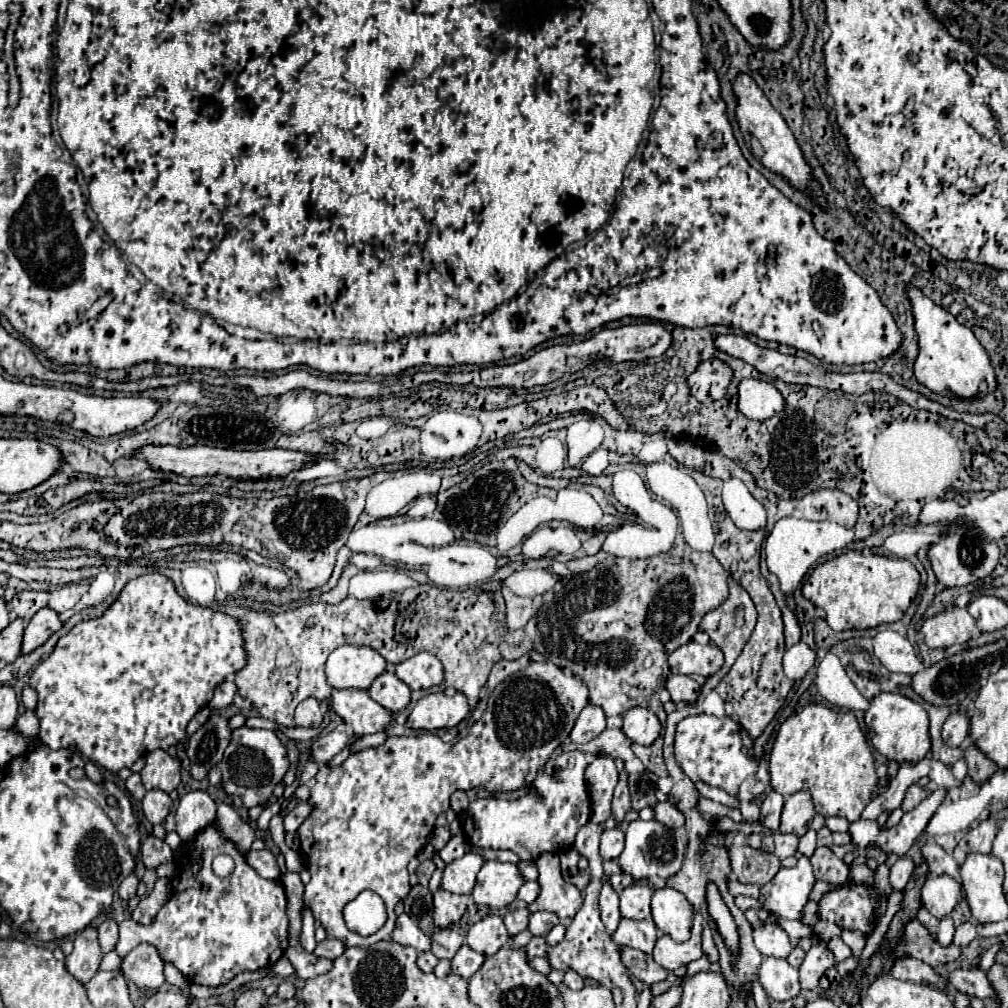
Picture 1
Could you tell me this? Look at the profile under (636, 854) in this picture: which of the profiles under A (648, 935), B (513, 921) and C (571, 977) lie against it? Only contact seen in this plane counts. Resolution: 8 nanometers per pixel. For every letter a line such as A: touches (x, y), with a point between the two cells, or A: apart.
A: apart
B: apart
C: apart

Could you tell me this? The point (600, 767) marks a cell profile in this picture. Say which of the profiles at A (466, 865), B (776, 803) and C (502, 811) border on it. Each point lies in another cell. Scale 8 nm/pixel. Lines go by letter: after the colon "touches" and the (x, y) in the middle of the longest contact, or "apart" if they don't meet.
A: apart
B: apart
C: touches (587, 789)

